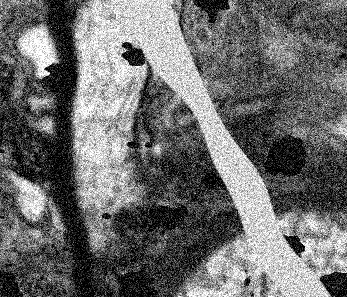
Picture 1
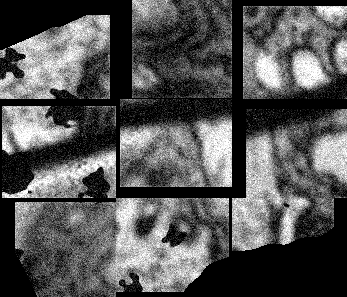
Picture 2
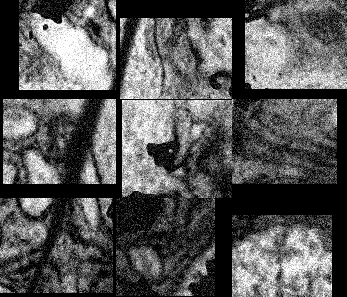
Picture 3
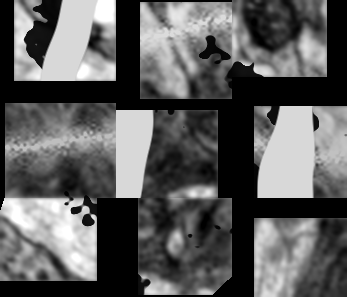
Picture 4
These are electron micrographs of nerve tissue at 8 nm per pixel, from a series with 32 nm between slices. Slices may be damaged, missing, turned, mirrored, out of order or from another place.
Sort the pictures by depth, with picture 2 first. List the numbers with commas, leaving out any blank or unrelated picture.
2, 3, 1, 4

